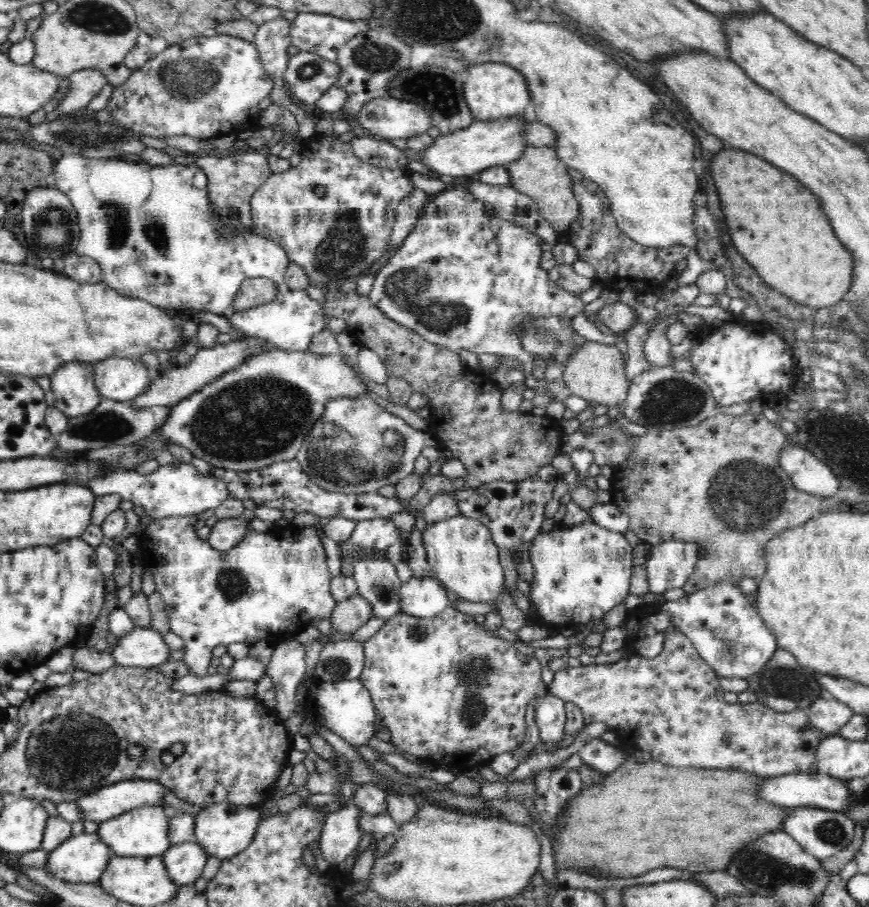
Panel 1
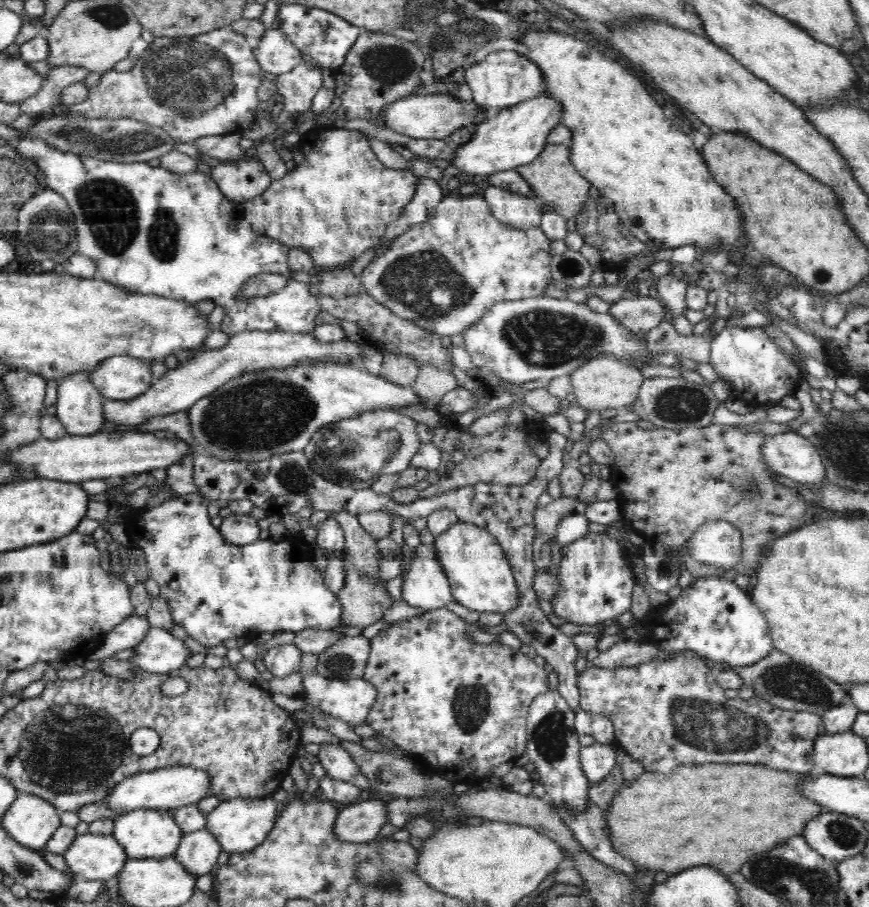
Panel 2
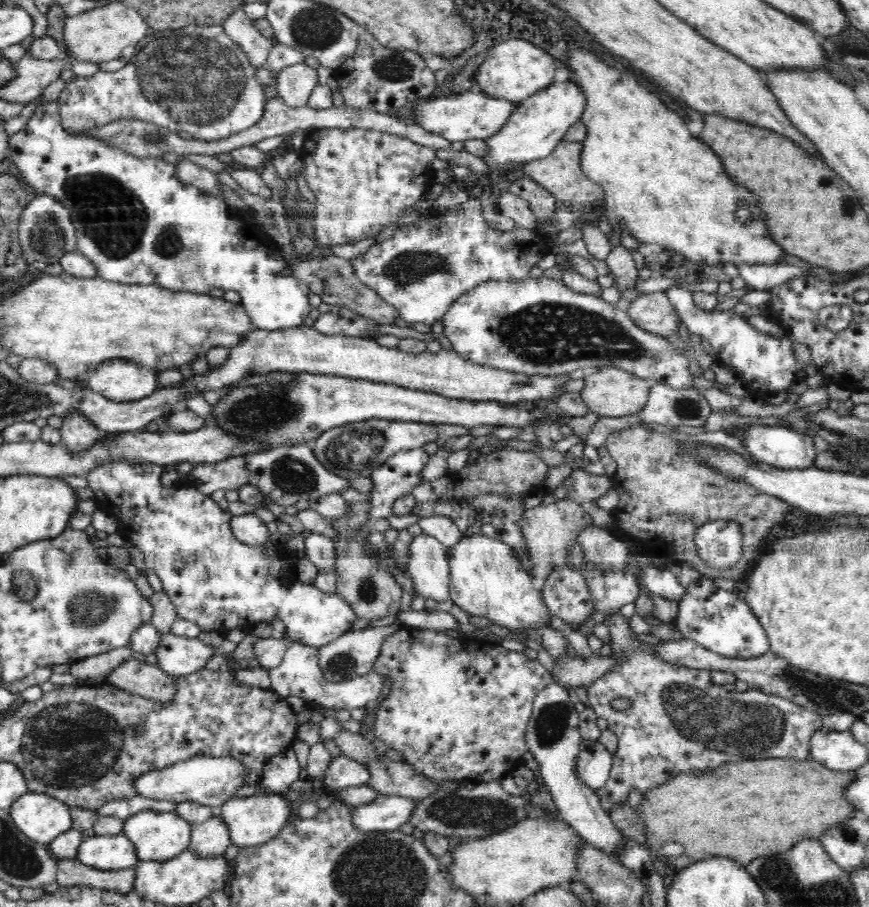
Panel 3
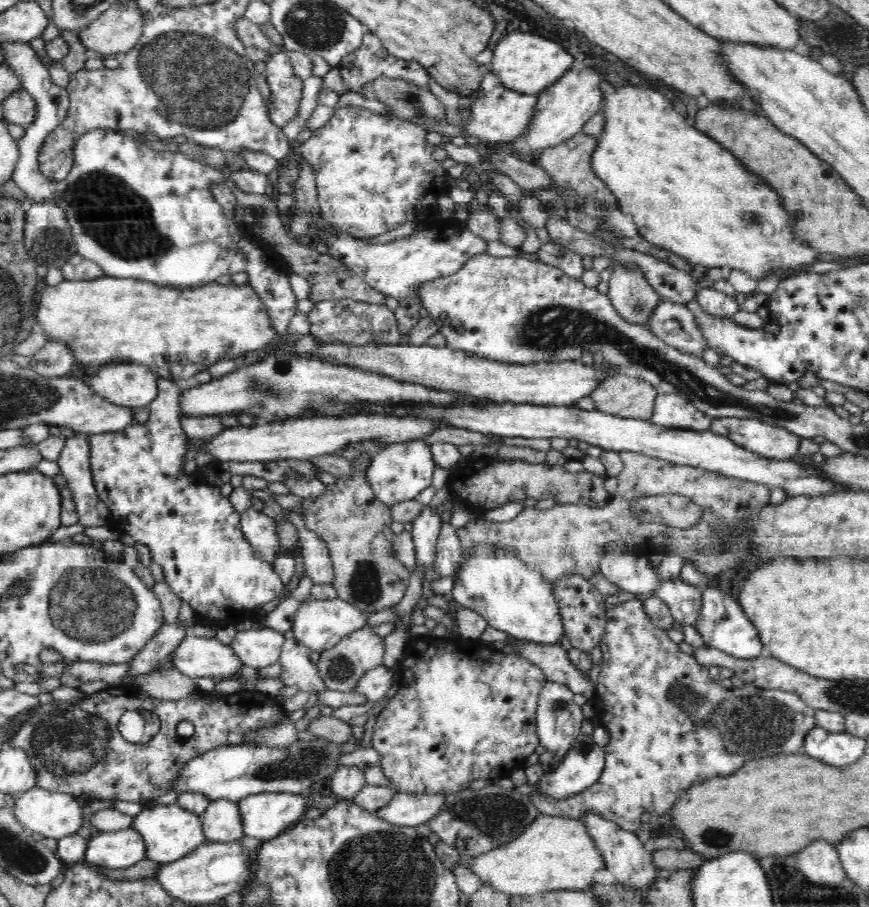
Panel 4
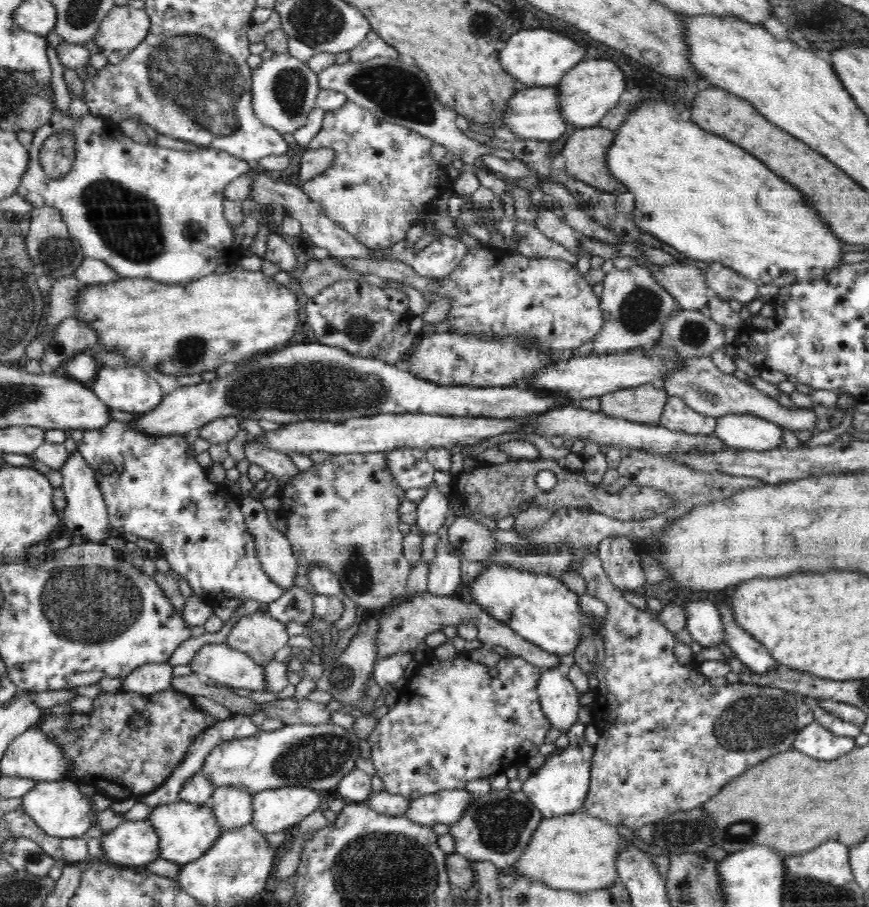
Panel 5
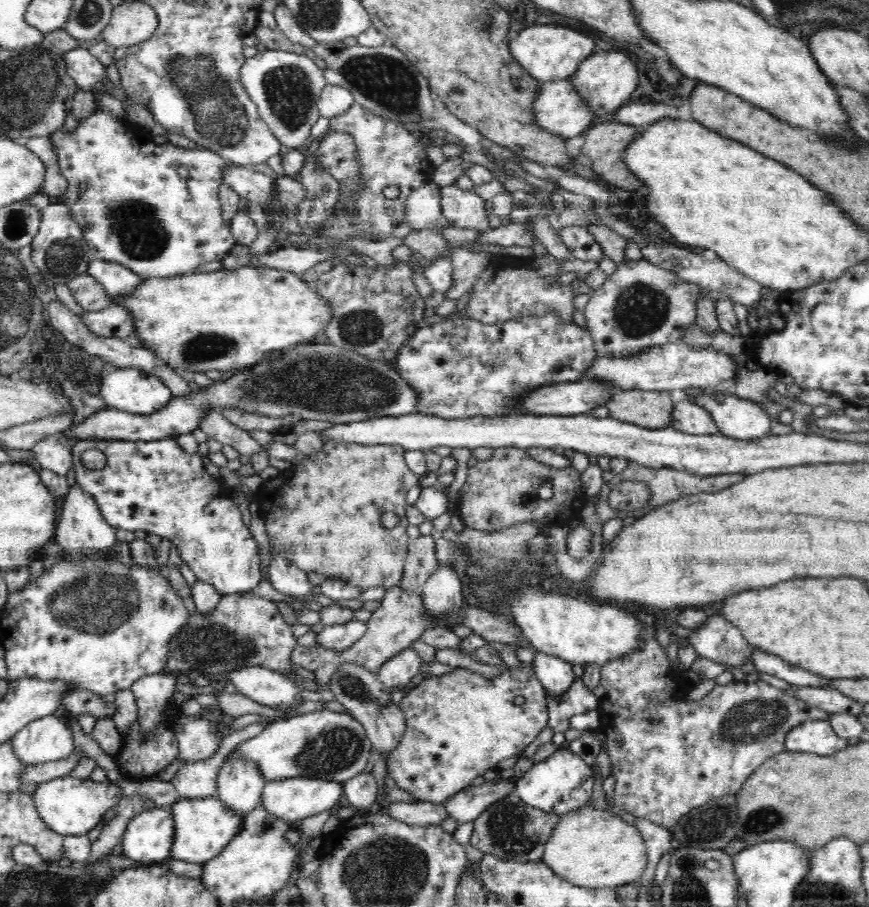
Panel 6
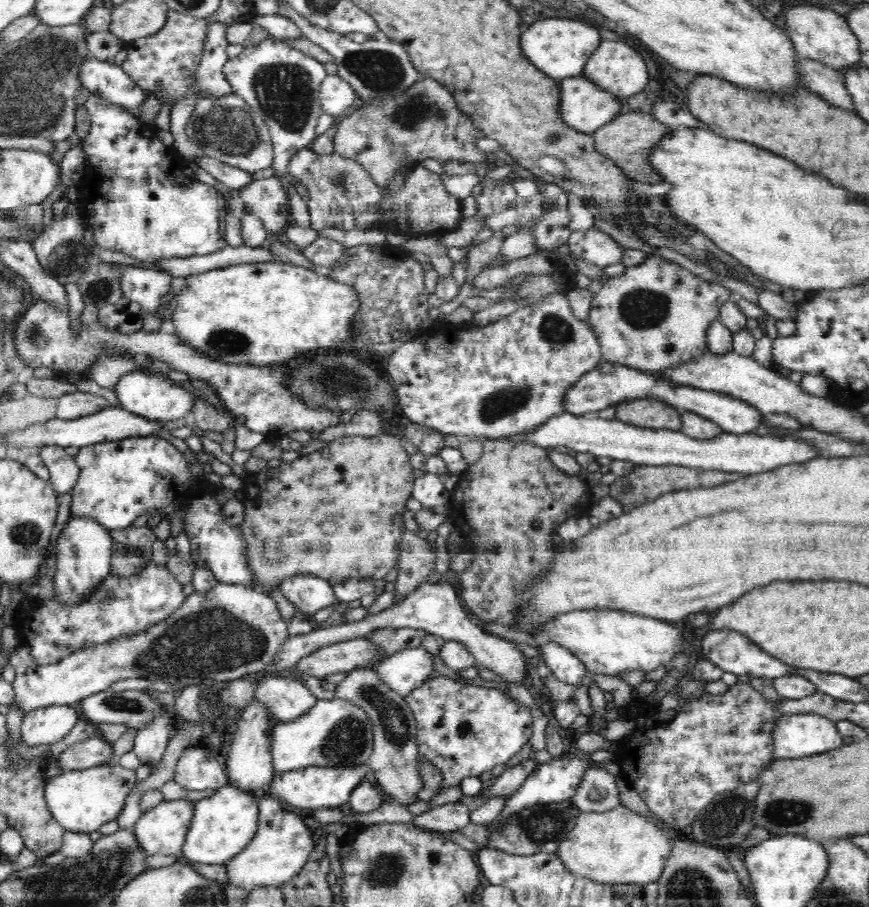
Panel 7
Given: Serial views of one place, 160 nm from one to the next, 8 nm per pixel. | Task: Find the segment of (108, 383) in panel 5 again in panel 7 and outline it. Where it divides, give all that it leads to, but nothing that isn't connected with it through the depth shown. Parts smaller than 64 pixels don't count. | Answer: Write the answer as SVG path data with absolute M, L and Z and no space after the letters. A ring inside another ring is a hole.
M144 370L134 371L120 377L113 391L118 397L118 402L123 410L132 412L133 414L156 421L176 420L176 418L184 418L192 408L192 394L186 392L184 388L180 388L180 383L171 379L164 379L158 374L150 374Z

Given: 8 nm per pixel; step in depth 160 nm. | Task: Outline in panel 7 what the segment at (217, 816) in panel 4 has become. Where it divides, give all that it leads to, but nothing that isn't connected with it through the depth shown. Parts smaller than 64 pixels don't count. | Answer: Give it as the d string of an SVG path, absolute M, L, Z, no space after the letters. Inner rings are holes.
M255 700L239 711L237 729L231 736L232 745L229 751L221 756L228 772L227 784L250 794L254 794L263 785L271 784L271 780L276 775L272 764L272 745L269 743L274 722L275 719L268 709Z

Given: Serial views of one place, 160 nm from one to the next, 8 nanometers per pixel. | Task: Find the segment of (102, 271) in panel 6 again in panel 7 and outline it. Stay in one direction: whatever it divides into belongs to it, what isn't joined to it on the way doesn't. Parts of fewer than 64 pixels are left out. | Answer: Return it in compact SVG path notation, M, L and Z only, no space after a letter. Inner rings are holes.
M125 267L120 268L120 286L123 296L136 300L144 312L156 310L164 296L172 288L172 276L162 270L148 268Z

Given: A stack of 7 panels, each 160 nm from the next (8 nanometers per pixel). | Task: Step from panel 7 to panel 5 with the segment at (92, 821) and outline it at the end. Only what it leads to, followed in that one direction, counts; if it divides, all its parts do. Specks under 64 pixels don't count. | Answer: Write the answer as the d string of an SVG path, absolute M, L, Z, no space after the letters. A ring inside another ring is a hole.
M69 778L58 781L36 783L23 797L22 808L46 834L60 838L85 836L90 828L90 812L92 812L92 797L83 792L80 784Z

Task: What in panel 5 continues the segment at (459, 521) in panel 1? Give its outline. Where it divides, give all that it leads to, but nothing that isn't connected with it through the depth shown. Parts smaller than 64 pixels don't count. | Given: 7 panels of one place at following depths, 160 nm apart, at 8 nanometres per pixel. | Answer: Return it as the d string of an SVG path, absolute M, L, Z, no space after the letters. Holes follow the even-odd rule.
M493 562L469 585L470 600L484 607L514 633L542 648L546 653L562 657L576 650L578 642L590 633L605 634L604 619L592 619L582 613L578 595L553 574L532 573Z

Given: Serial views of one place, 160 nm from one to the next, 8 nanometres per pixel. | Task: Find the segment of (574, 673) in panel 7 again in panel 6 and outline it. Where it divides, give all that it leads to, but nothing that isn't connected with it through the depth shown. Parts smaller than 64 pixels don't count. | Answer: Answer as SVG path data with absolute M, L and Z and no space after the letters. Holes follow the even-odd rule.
M538 651L535 654L533 665L535 678L542 684L545 692L555 698L560 698L576 680L572 671L573 664L556 655Z

